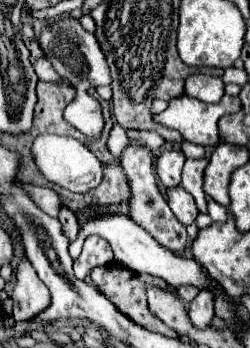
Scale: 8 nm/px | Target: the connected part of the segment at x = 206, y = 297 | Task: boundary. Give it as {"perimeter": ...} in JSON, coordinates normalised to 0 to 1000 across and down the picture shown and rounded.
{"perimeter":[[[800,836],[792,853],[760,871],[752,911],[784,945],[840,940],[848,911],[856,911],[856,871],[848,871],[848,848],[832,836]]]}

